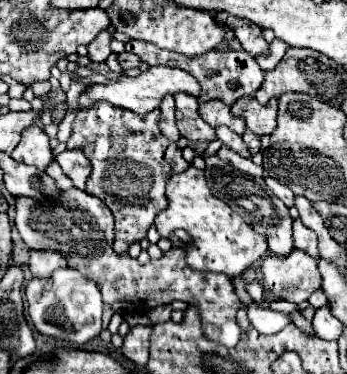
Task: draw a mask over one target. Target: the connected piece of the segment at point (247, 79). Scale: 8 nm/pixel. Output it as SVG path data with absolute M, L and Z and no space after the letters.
M128 41L126 51L132 51L148 65L170 65L170 67L188 71L190 75L194 75L200 81L202 97L206 101L222 99L226 105L232 105L236 99L240 99L244 95L254 95L254 91L260 87L260 83L264 79L264 73L258 67L258 63L254 61L254 55L248 55L246 51L208 51L200 57L186 57L186 55L180 55L174 51L160 49L146 41Z

